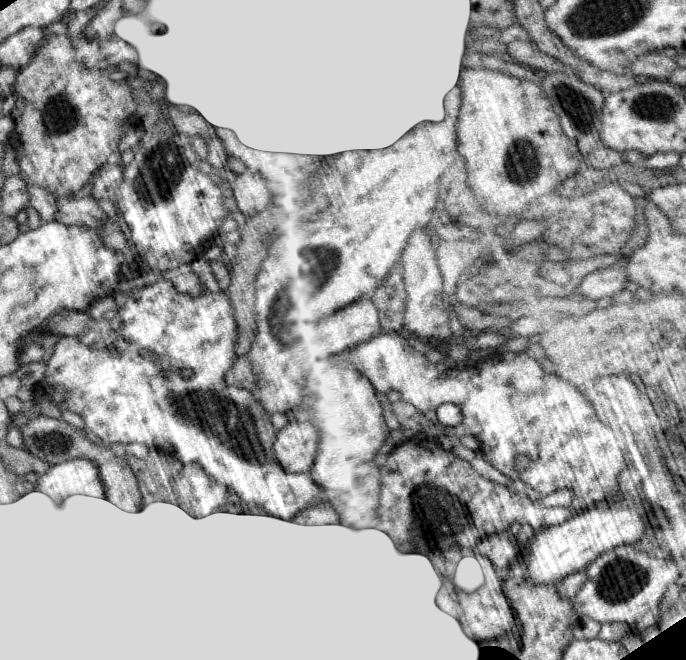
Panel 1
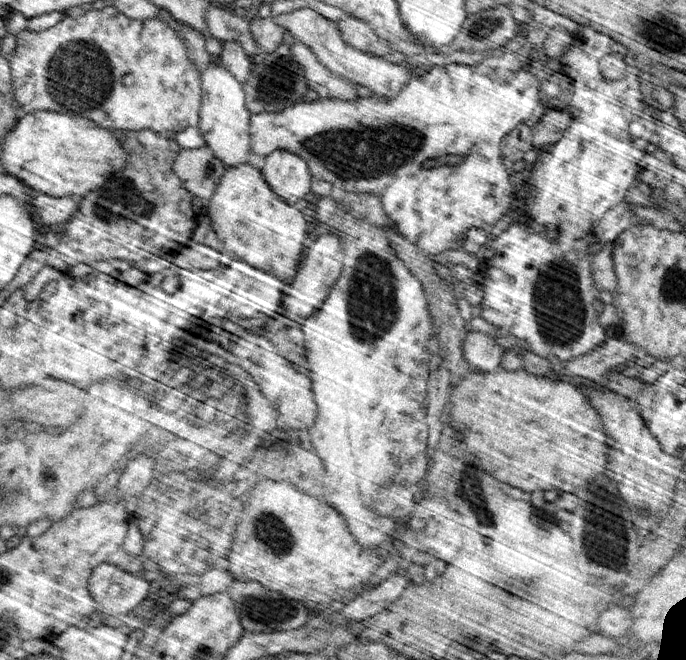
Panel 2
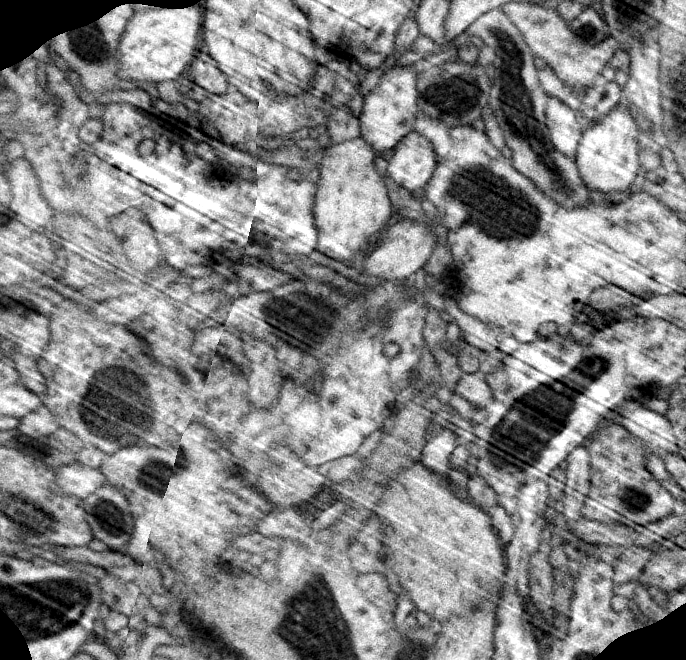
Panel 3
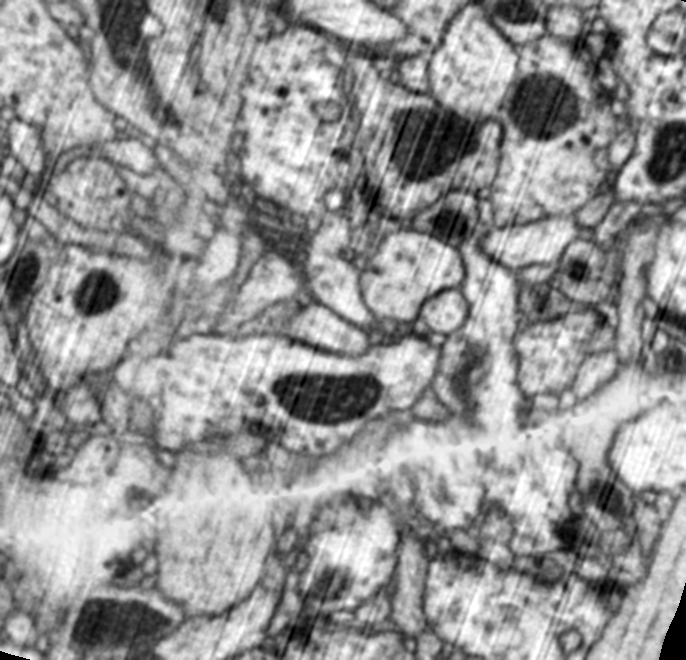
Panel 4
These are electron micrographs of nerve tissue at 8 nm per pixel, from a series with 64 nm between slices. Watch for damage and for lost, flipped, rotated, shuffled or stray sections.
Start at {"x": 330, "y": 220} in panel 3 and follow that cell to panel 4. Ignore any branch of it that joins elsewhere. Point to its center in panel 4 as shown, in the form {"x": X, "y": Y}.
{"x": 409, "y": 268}

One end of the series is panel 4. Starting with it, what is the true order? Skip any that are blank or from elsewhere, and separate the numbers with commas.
4, 1, 2, 3

